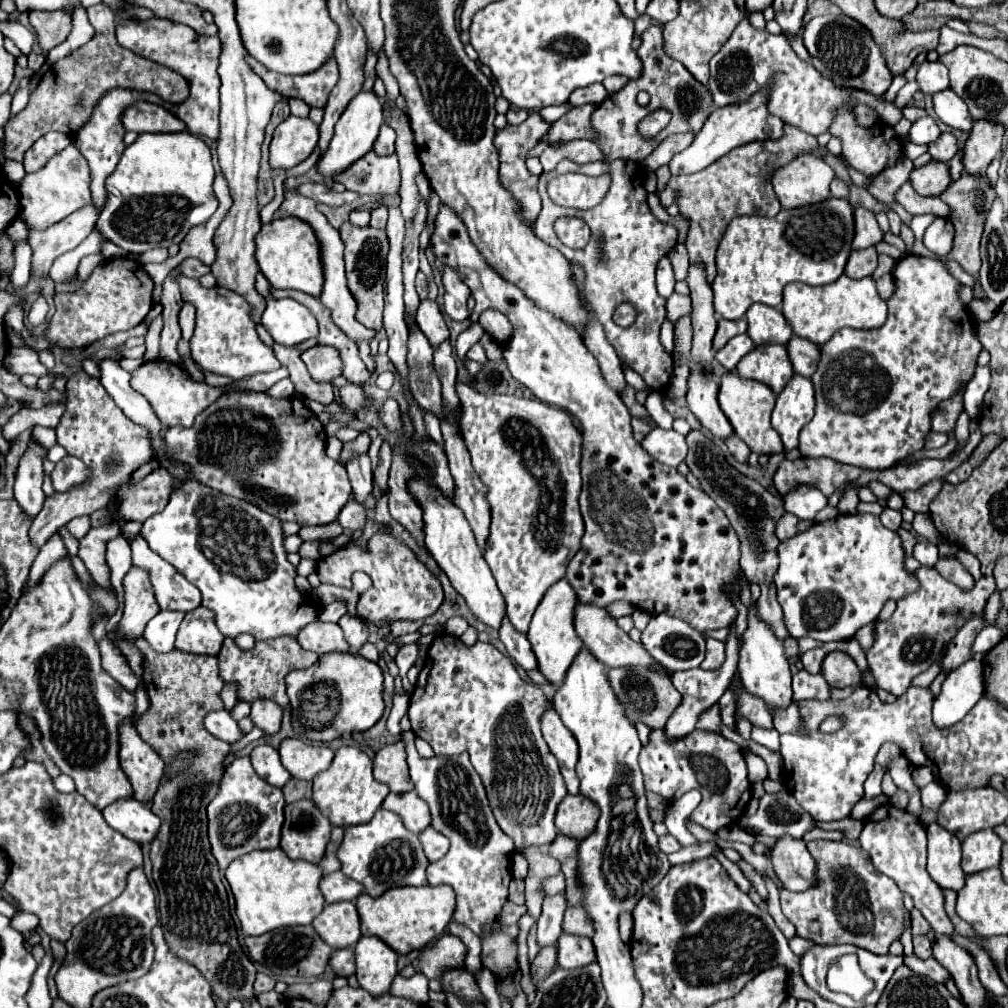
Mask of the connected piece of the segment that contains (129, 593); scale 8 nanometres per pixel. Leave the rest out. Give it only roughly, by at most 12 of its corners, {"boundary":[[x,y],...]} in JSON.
{"boundary":[[145,568],[123,578],[119,634],[131,642],[161,610]]}

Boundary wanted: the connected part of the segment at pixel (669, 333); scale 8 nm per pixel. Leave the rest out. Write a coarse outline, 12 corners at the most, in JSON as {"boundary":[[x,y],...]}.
{"boundary":[[665,320],[661,326],[661,344],[673,350],[673,324]]}

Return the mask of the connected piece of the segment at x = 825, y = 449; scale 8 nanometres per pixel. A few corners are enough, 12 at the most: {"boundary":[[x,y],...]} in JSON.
{"boundary":[[903,256],[879,330],[811,376],[803,456],[871,470],[923,448],[983,346],[961,282]]}

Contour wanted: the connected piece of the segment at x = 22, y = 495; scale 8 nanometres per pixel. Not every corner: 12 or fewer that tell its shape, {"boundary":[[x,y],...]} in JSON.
{"boundary":[[31,438],[19,460],[15,500],[33,520],[45,502],[45,450]]}

